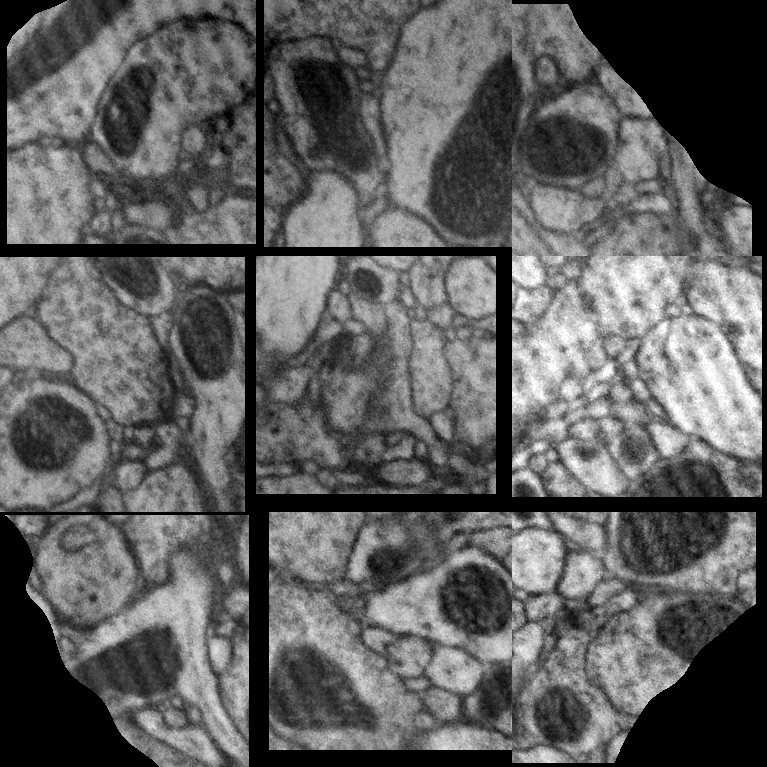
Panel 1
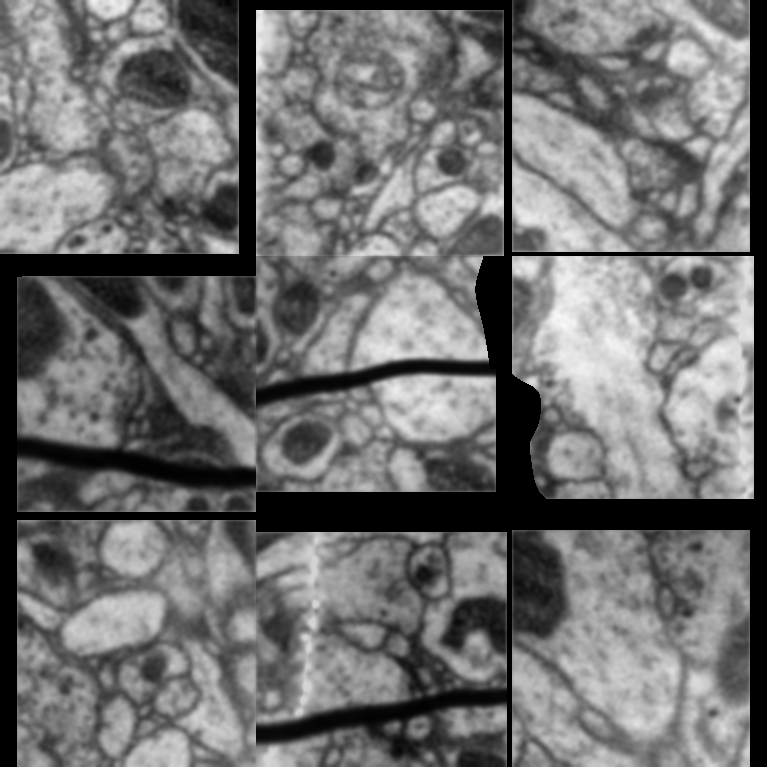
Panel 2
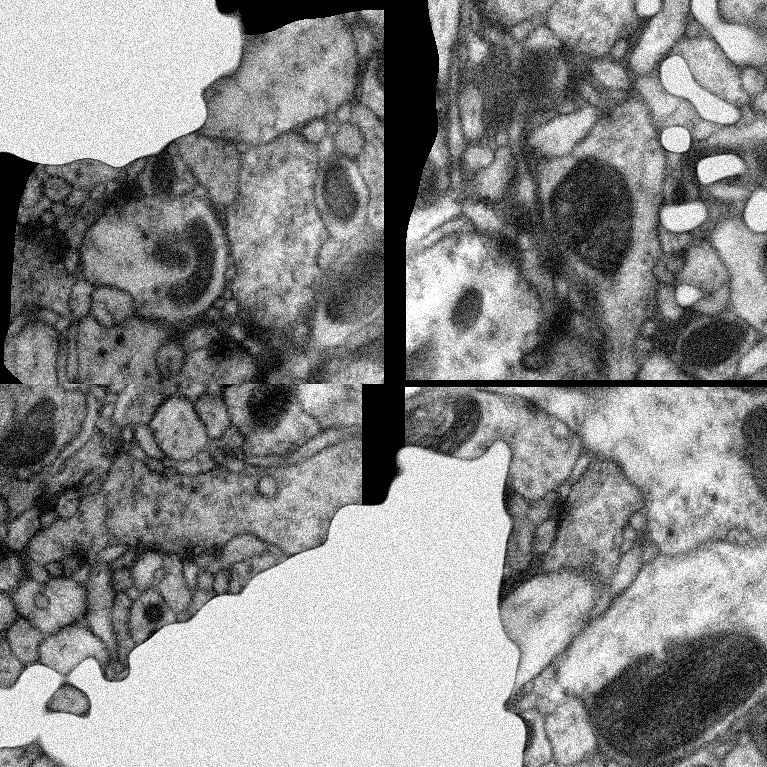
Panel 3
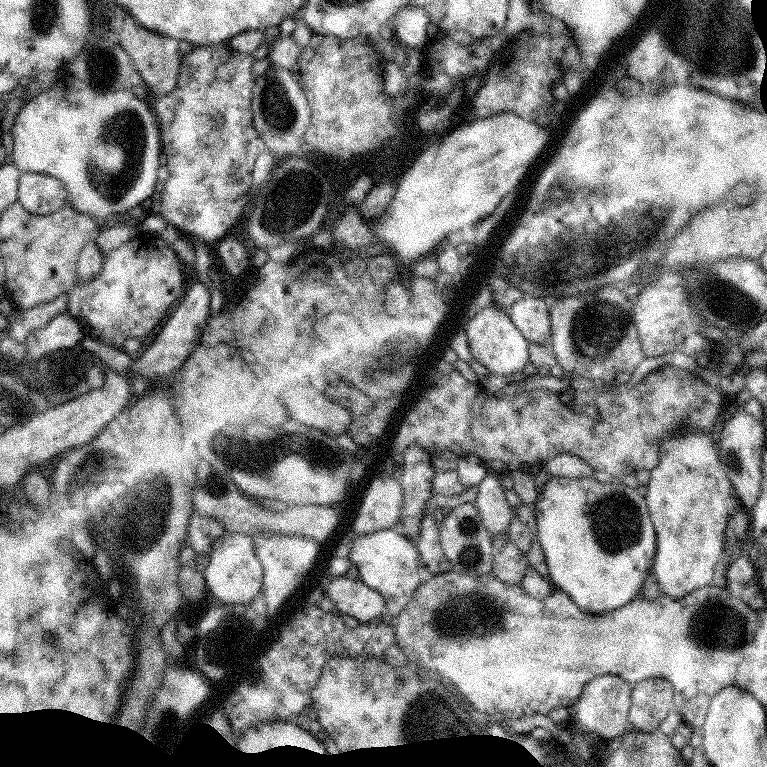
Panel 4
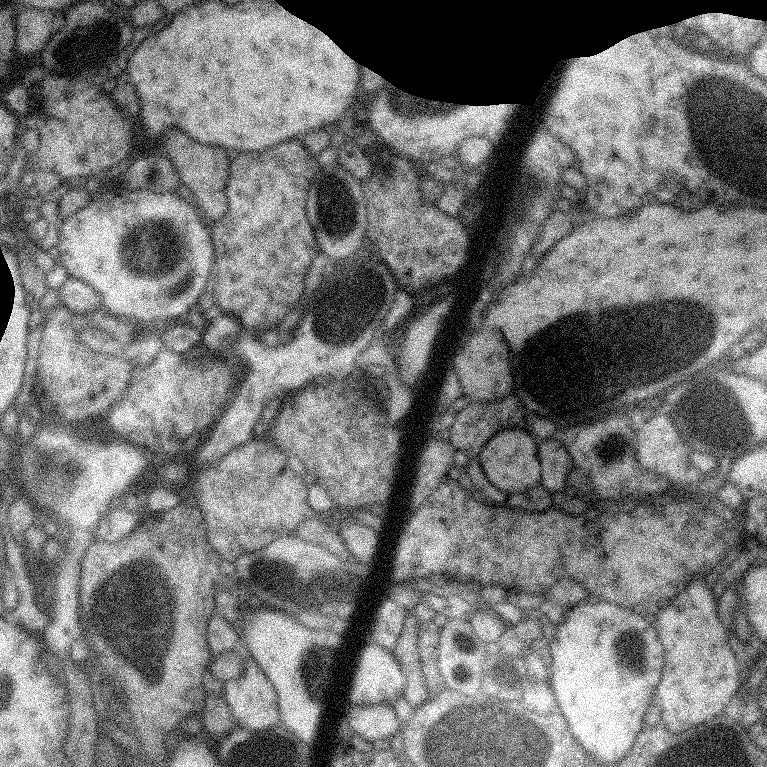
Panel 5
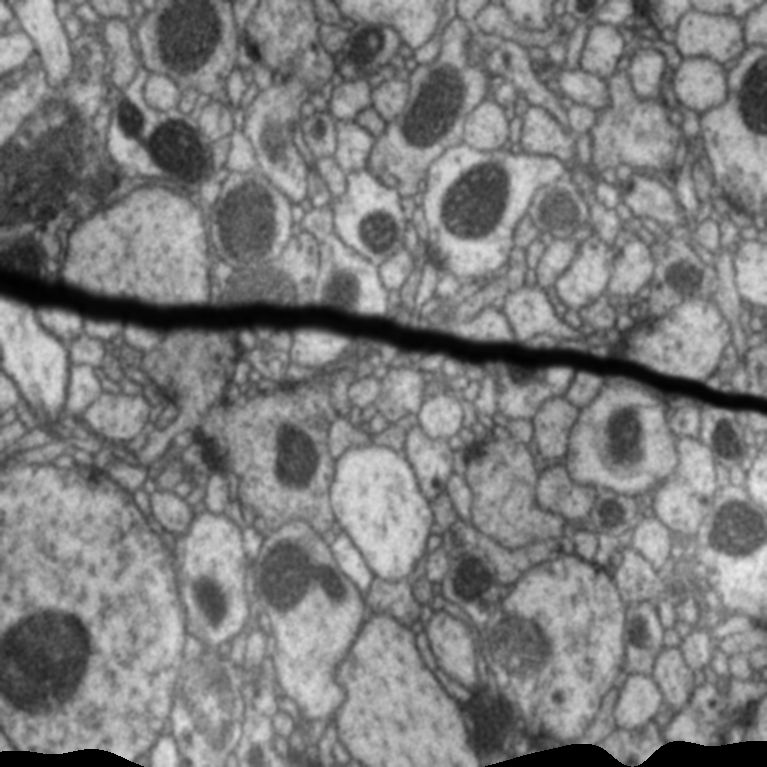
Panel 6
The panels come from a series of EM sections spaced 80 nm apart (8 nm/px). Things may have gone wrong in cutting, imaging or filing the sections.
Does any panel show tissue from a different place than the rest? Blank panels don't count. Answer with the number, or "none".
6

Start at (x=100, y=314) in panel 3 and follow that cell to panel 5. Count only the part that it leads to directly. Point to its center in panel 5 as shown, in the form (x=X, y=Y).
(x=78, y=295)

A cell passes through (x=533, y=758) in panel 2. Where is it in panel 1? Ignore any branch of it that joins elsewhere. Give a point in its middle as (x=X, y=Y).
(x=634, y=100)

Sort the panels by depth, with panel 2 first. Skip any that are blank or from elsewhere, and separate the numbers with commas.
2, 4, 3, 5, 1

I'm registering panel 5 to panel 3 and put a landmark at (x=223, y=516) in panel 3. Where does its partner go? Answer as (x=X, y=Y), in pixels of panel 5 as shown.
(x=553, y=560)

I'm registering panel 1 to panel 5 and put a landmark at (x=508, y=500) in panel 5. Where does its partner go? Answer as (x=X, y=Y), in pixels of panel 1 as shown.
(x=516, y=322)

